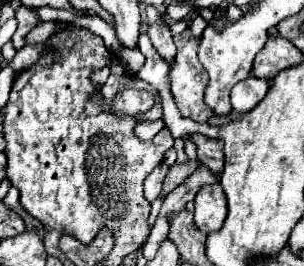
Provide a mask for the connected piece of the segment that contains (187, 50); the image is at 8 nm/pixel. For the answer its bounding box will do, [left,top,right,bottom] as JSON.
[170,29,214,123]

